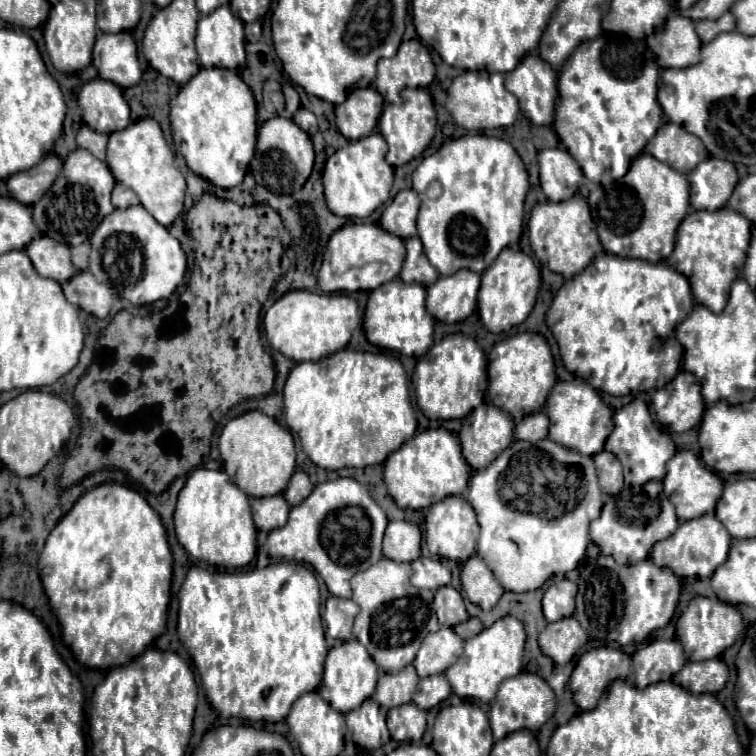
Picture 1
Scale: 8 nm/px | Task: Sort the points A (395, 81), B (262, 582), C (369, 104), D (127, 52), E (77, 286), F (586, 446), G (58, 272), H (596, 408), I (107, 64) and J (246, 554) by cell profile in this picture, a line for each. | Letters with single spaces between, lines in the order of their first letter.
A
B
C
D I
E
F H
G
J

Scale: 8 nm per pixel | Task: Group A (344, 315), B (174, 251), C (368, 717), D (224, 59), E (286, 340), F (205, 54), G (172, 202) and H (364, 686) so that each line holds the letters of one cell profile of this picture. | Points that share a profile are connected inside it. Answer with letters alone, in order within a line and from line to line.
A E
B
C
D F
G
H

